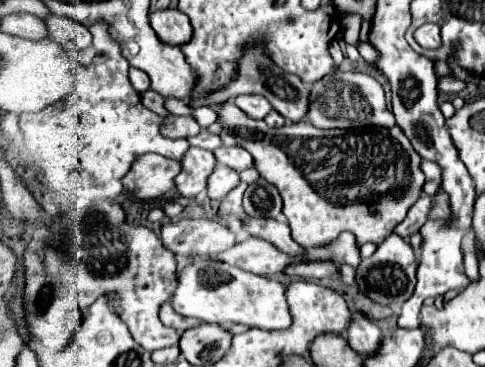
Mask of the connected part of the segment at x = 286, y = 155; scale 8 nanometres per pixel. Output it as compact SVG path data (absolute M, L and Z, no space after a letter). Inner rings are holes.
M231 101L217 105L215 111L217 111L219 119L225 123L225 129L237 137L237 143L255 157L255 167L257 167L259 175L265 181L273 183L277 187L277 191L281 193L283 215L289 221L291 235L305 249L329 245L343 231L353 233L359 247L363 243L379 245L395 229L395 225L399 225L399 221L403 221L403 217L407 215L407 209L411 209L411 205L419 199L419 195L423 191L425 177L421 171L419 153L415 153L415 149L411 149L411 141L407 141L405 133L397 125L391 129L383 129L383 127L317 129L311 123L301 121L301 123L283 125L279 129L281 135L277 135L275 141L269 141L271 131L267 127L267 123L247 117ZM353 203L361 203L367 209L345 209L347 205L353 205Z

